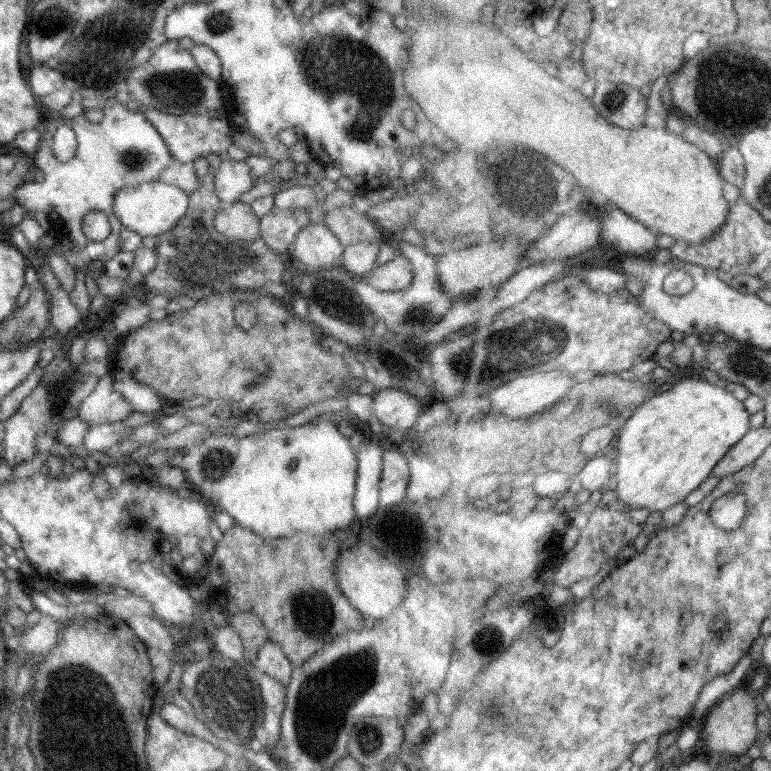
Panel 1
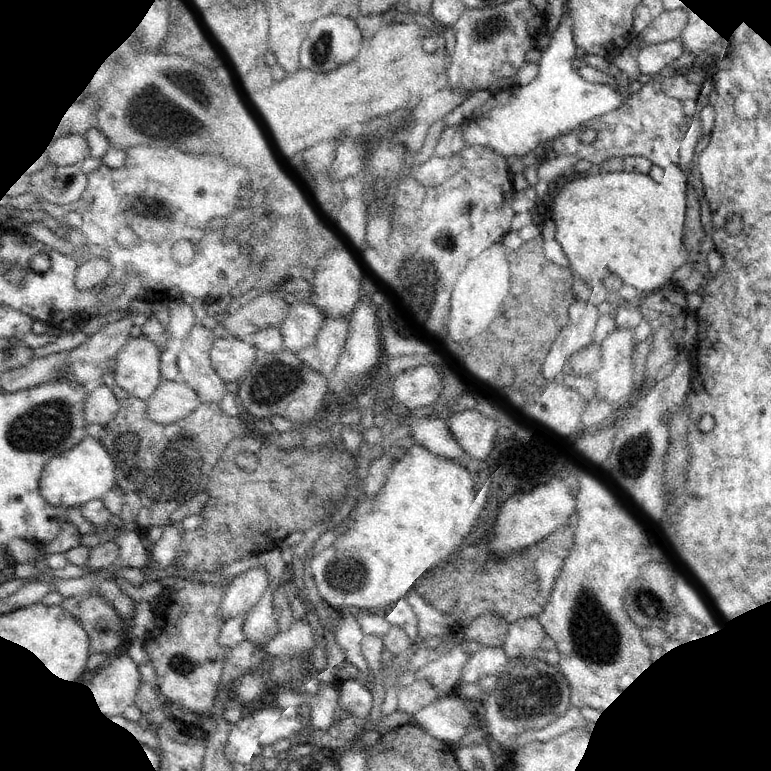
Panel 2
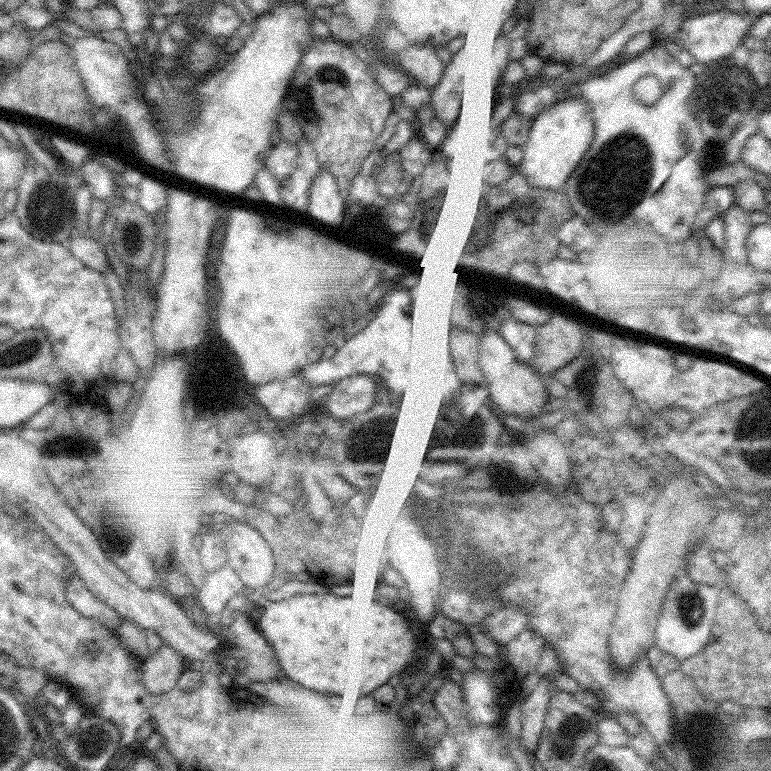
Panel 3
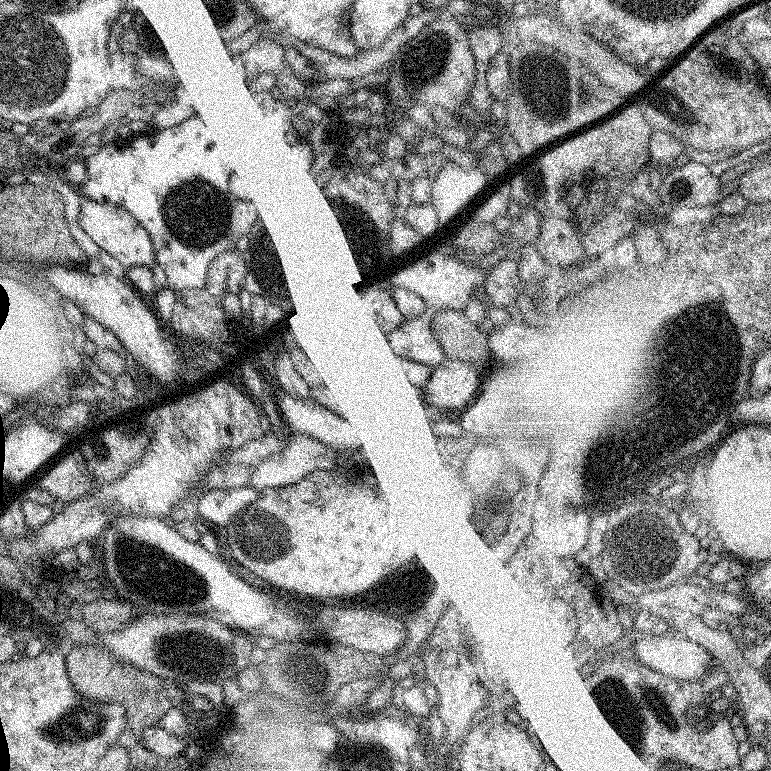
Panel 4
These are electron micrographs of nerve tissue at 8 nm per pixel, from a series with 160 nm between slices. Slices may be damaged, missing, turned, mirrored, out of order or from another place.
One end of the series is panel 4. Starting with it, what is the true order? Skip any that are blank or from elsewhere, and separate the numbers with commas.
4, 3, 2, 1

